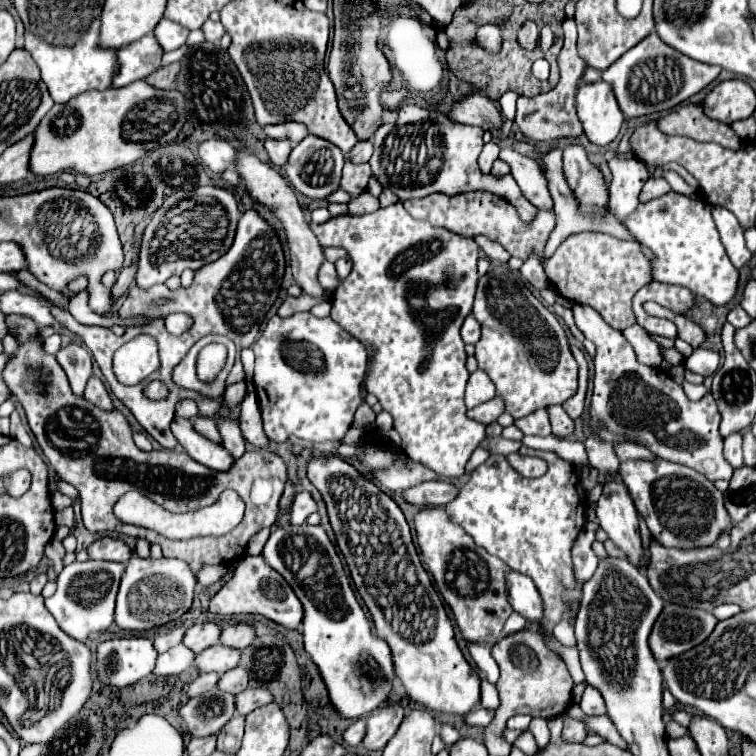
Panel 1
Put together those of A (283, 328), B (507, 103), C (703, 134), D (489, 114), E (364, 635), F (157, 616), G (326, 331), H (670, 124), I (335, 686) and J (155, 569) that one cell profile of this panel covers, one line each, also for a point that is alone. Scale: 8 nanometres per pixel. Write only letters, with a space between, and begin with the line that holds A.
A G
B
C H
D
E I
F J

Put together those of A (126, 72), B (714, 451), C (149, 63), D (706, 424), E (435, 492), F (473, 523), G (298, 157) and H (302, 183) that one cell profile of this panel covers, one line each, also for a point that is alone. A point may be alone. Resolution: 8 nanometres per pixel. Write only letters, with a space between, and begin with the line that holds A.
A C
B D
E
F
G H

